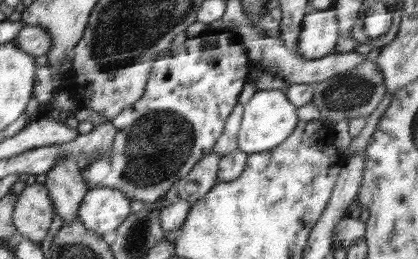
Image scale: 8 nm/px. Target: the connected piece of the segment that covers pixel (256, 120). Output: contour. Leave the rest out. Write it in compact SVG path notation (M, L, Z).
M259 90L247 104L244 104L242 121L237 134L237 148L248 155L275 149L276 146L281 145L281 142L288 140L293 130L296 130L297 122L300 122L299 115L297 115L297 106L289 101L285 90Z

